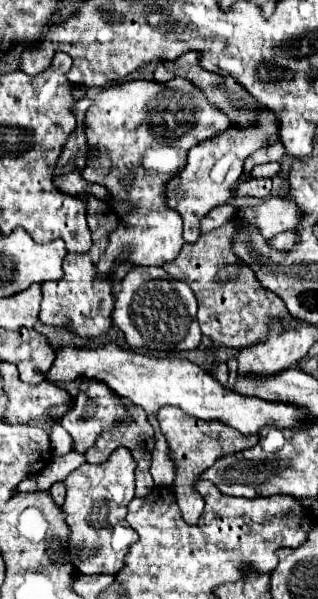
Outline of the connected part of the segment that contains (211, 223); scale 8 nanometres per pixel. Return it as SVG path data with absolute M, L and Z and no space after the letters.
M221 205L219 209L213 209L213 211L203 219L203 231L201 231L201 233L207 233L207 231L211 231L211 229L221 227L221 225L227 223L233 215L235 215L235 209L233 209L231 205Z

